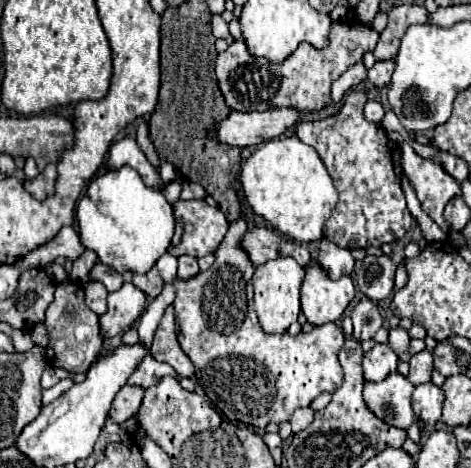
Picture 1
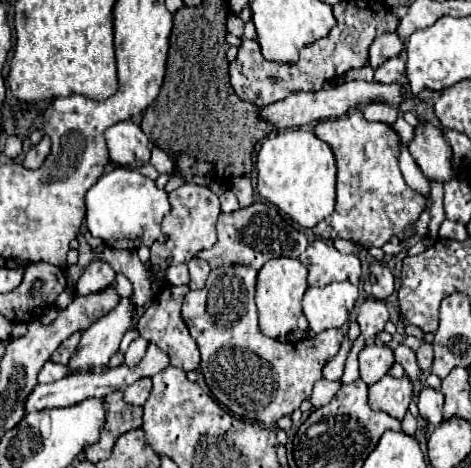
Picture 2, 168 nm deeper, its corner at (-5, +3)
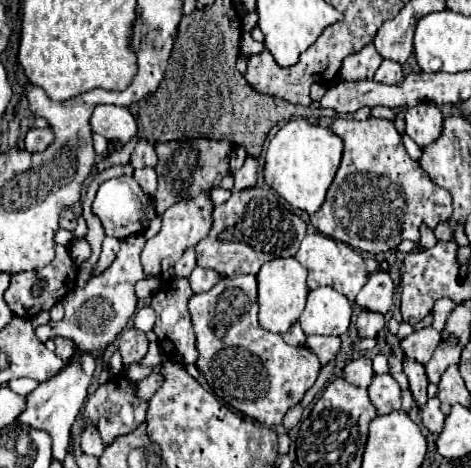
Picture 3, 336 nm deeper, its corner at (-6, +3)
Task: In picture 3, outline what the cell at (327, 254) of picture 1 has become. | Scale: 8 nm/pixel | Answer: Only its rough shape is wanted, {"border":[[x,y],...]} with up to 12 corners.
{"border":[[319,232],[295,258],[309,290],[331,286],[355,304],[367,284],[365,258]]}

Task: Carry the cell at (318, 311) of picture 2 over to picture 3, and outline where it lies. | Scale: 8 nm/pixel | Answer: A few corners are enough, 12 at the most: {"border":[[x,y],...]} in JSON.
{"border":[[325,286],[309,292],[299,324],[305,336],[341,336],[349,300]]}

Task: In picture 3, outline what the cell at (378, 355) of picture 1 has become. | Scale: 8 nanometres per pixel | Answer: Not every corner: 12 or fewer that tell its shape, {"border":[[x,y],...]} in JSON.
{"border":[[361,356],[343,366],[341,378],[367,388],[373,380],[371,360]]}

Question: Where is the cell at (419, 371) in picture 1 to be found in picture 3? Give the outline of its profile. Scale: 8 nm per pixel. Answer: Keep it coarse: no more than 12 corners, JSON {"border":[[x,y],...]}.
{"border":[[433,326],[401,338],[405,358],[427,364],[441,334]]}

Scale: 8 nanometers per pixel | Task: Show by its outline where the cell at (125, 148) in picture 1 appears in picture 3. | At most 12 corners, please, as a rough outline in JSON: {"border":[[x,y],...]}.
{"border":[[97,104],[91,130],[129,142],[137,122],[127,108]]}

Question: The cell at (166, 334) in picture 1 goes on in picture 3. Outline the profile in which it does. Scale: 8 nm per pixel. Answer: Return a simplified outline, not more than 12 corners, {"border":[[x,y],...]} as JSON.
{"border":[[187,278],[163,284],[151,298],[163,352],[197,360]]}

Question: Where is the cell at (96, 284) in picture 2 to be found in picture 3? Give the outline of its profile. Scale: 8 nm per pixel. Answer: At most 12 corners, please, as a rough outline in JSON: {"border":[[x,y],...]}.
{"border":[[105,236],[95,274],[103,272],[119,252],[119,240]]}

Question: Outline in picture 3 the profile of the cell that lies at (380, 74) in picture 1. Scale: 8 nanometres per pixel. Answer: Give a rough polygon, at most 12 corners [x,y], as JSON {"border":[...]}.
{"border":[[383,60],[373,80],[381,84],[399,84],[401,66]]}

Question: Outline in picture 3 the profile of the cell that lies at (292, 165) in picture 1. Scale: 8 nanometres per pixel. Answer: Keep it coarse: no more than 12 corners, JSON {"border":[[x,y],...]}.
{"border":[[289,120],[269,142],[265,184],[315,214],[341,162],[329,128]]}

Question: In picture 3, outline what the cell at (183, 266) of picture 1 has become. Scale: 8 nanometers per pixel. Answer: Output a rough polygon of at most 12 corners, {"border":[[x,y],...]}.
{"border":[[195,268],[189,276],[195,294],[211,290],[219,274],[209,268]]}

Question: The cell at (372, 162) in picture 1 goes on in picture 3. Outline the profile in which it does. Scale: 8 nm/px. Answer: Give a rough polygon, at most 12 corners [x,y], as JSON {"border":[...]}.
{"border":[[335,118],[311,224],[367,254],[453,212],[391,120]]}

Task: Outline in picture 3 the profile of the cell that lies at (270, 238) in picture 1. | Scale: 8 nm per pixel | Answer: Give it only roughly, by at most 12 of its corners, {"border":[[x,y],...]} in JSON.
{"border":[[271,188],[233,190],[195,246],[227,278],[295,256],[303,218]]}

